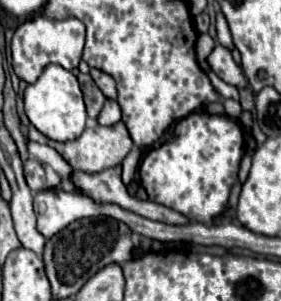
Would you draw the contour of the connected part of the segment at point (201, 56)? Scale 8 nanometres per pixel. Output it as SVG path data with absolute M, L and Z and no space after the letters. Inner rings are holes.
M199 34L199 38L197 38L197 46L195 46L195 52L197 52L197 60L199 60L199 64L203 64L205 70L209 70L207 56L209 56L209 52L213 50L213 46L215 46L215 40L213 40L209 34Z

